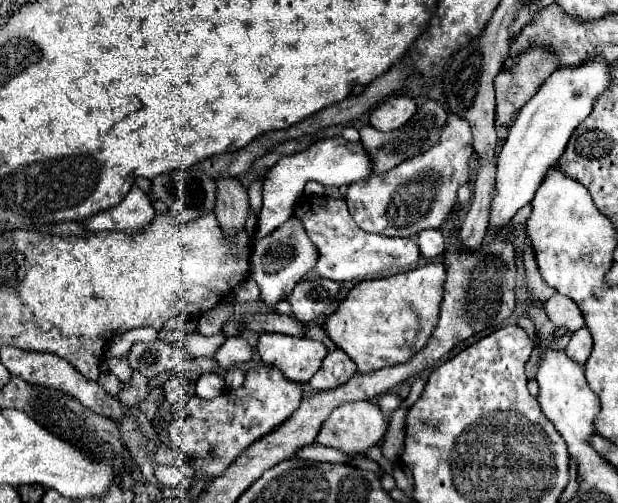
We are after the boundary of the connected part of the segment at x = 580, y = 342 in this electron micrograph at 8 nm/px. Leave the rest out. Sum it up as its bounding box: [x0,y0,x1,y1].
[567,328,593,364]

